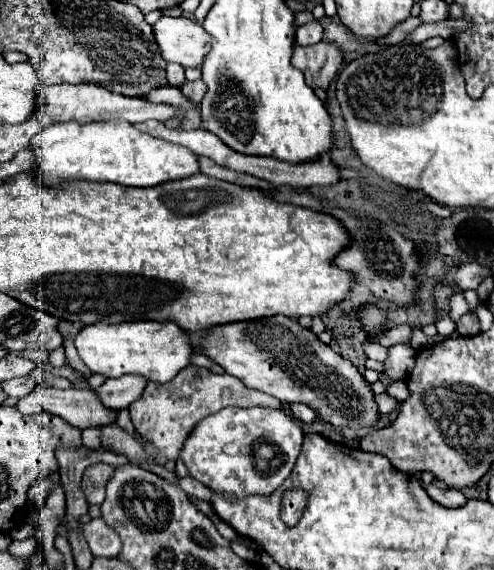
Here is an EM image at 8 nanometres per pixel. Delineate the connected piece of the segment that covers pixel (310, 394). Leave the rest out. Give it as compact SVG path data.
M271 316L215 326L203 338L203 350L245 386L271 394L281 402L301 402L315 410L317 418L333 426L365 428L379 422L379 408L371 384L349 360L333 352L309 328L299 326L293 318Z

